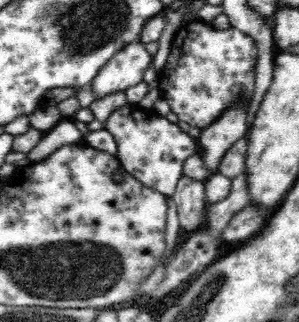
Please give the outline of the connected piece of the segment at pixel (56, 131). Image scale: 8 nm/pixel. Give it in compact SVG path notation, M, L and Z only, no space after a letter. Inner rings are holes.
M65 119L47 131L40 142L27 153L29 164L45 160L49 154L59 150L61 146L83 142L83 136L73 120Z

